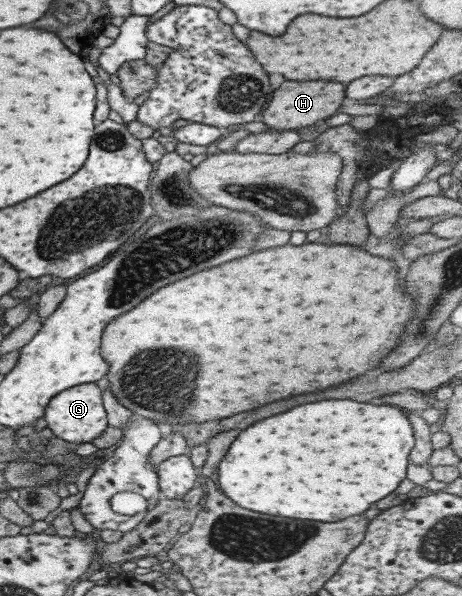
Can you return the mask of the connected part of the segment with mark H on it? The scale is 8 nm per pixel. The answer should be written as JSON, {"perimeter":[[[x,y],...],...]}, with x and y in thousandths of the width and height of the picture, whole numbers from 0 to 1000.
{"perimeter":[[[617,134],[591,158],[587,171],[578,171],[574,185],[558,201],[578,211],[582,220],[630,220],[658,211],[673,211],[682,205],[701,203],[721,195],[725,185],[742,171],[742,141],[729,138],[626,138]]]}

